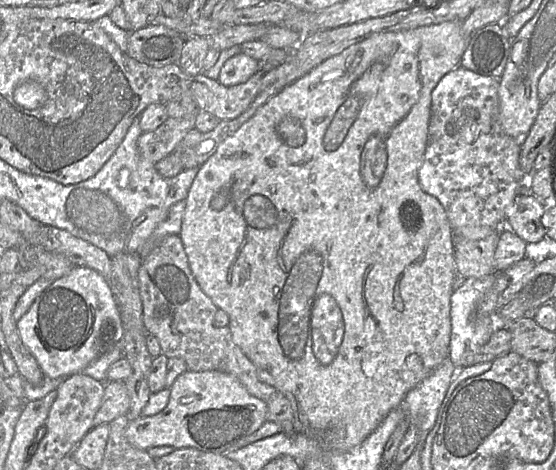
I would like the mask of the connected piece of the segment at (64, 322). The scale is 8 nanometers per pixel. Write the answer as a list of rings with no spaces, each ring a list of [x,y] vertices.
[[[73,267],[67,275],[55,280],[50,286],[48,286],[35,299],[30,309],[21,317],[19,321],[17,321],[17,329],[23,344],[36,359],[44,376],[50,378],[67,378],[68,376],[81,373],[84,368],[105,353],[113,349],[118,349],[121,345],[123,348],[123,323],[121,321],[119,307],[113,293],[113,288],[101,274],[87,267]]]

